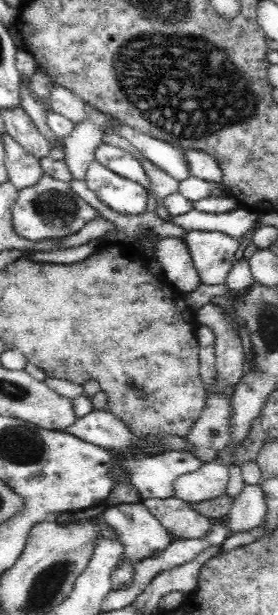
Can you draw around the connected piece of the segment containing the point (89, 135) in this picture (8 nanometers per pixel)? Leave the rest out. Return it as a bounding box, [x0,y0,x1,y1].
[62,109,109,181]

